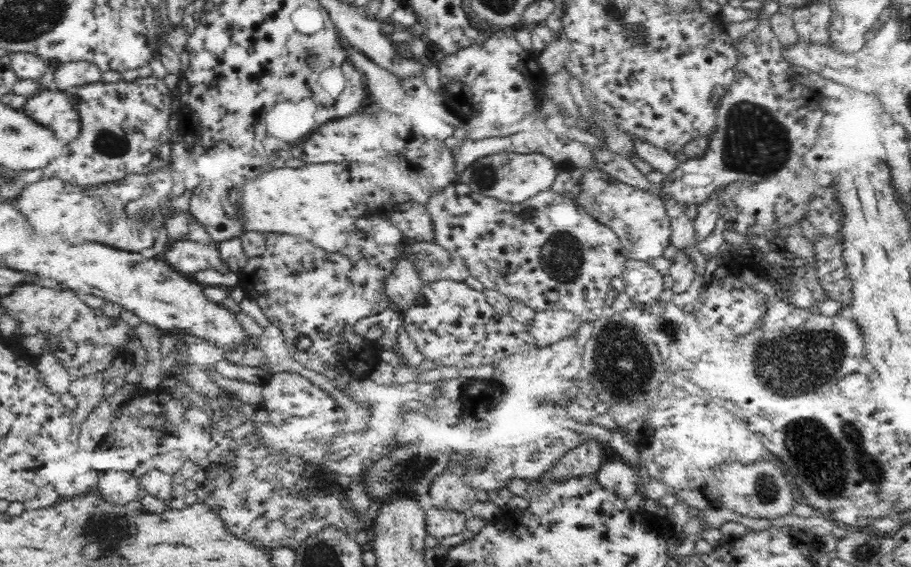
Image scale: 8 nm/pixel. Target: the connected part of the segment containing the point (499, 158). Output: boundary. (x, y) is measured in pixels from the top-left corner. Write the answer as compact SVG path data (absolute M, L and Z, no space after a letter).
M533 150L525 154L496 154L469 164L458 174L457 181L468 185L479 195L496 198L505 203L521 203L548 191L556 178L558 167L552 159Z

